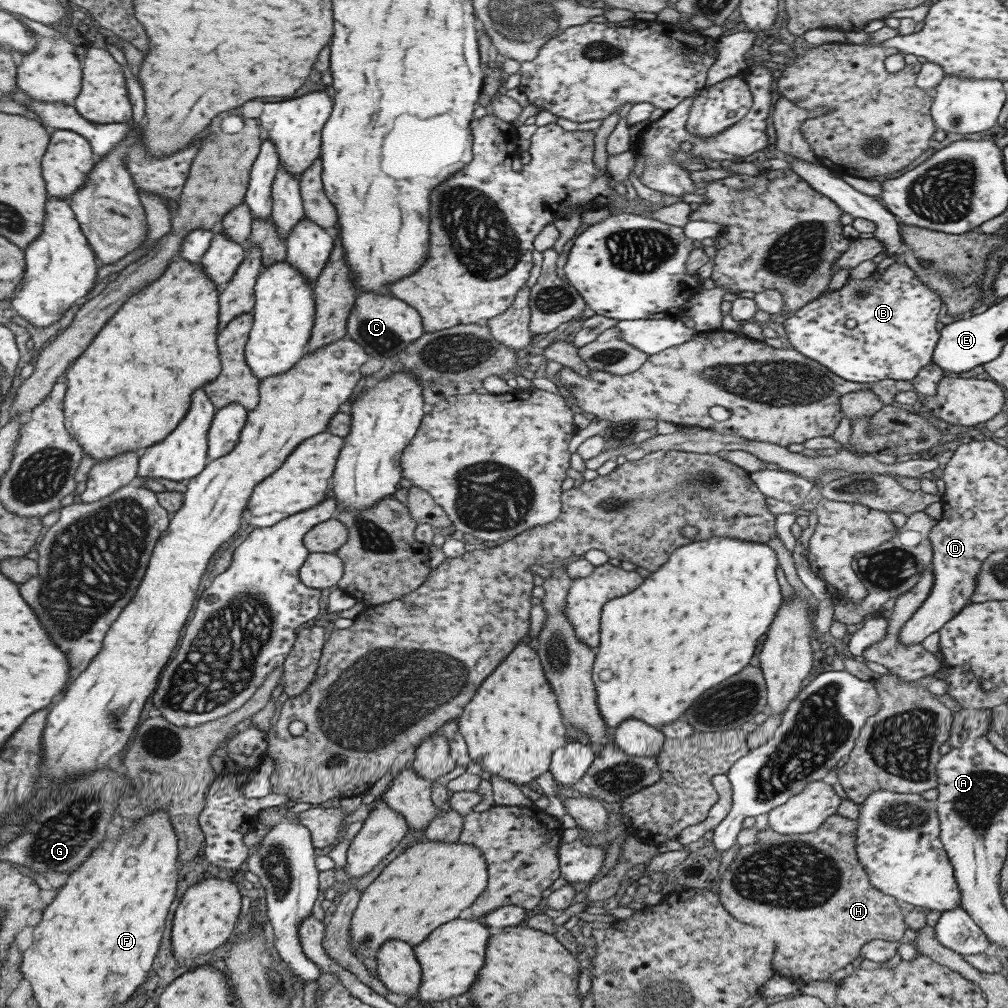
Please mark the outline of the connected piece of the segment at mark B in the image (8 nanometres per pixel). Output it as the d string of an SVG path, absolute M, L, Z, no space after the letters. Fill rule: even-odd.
M895 261L885 268L877 280L873 279L873 274L861 276L860 279L847 278L840 289L817 296L781 320L777 327L786 346L817 362L838 378L857 383L873 383L885 379L907 382L921 368L931 363L932 351L938 340L935 322L940 306L941 300L937 292L931 292L931 288L921 284L911 268ZM846 320L855 320L855 327L851 330L845 328Z

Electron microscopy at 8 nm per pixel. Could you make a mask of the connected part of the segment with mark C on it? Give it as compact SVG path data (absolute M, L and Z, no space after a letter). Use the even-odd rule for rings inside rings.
M359 291L355 295L345 326L347 338L363 348L368 356L383 356L389 359L422 336L424 331L421 324L419 313L403 304L402 300L371 294L371 291Z

